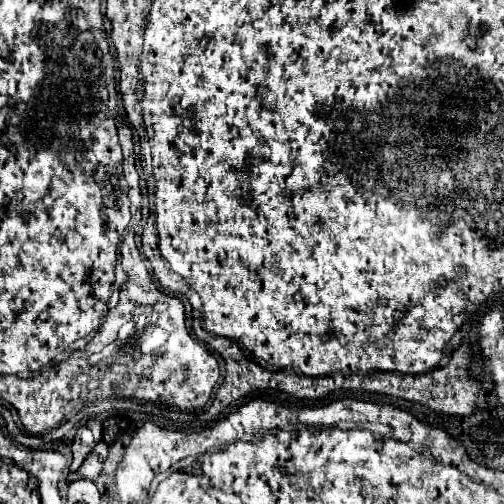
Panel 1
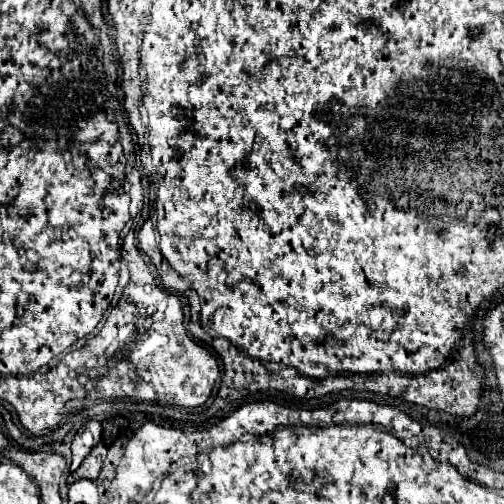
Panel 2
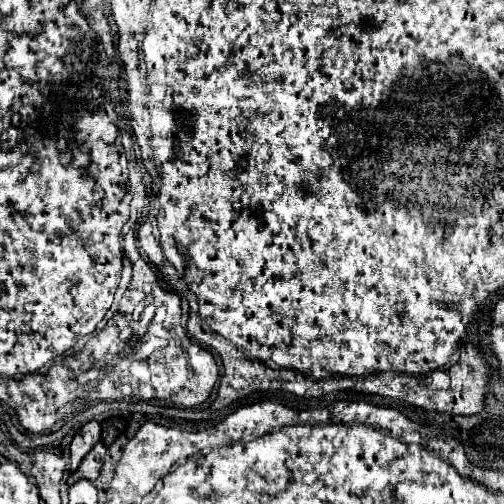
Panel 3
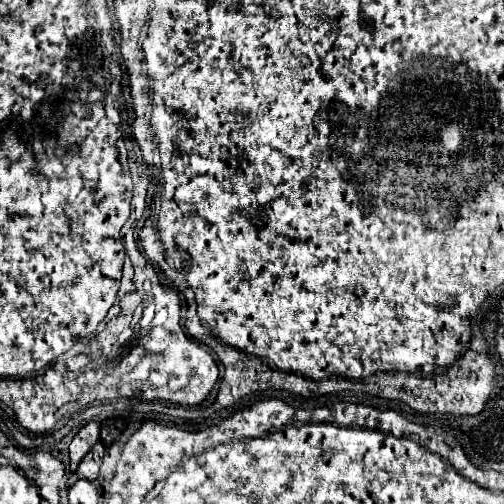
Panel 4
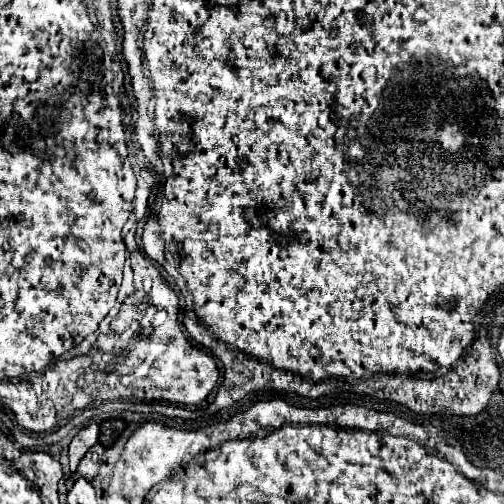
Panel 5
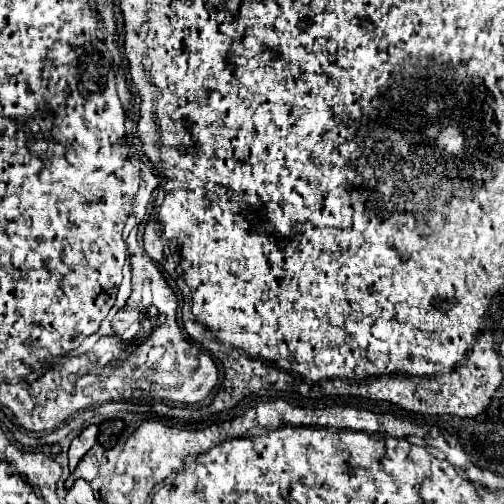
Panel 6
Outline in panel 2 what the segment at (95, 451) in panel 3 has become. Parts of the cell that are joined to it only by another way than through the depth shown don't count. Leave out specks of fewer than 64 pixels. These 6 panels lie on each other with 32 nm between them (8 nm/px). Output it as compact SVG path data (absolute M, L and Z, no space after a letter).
M100 442L100 444L96 444L96 448L88 454L88 460L84 460L84 464L82 464L76 472L72 472L72 474L68 476L68 482L72 484L72 482L76 482L78 478L96 480L98 474L100 474L100 470L102 470L104 458L106 458L106 446Z

